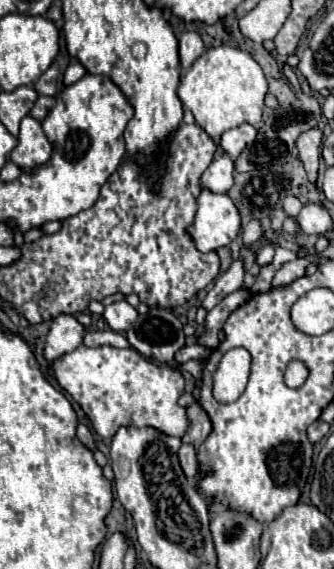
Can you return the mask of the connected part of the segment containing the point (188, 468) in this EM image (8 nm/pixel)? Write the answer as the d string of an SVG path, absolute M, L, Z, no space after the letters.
M182 445L178 451L178 457L180 457L180 465L182 465L186 477L194 479L196 477L196 451L194 451L194 447Z

